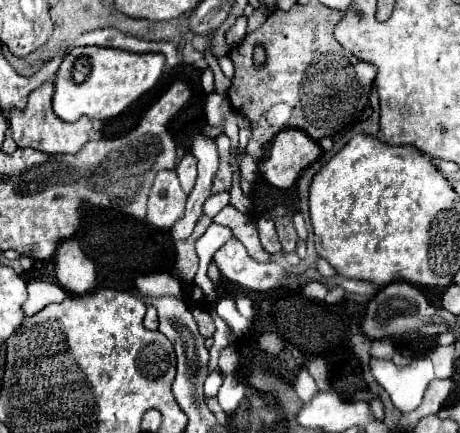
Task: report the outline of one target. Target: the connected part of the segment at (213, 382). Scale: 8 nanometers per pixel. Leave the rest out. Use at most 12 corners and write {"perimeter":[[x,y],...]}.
{"perimeter":[[210,373],[204,383],[204,395],[216,397],[222,385],[222,373]]}

